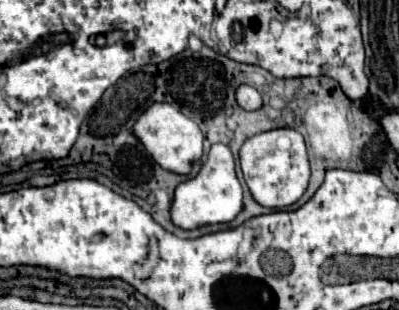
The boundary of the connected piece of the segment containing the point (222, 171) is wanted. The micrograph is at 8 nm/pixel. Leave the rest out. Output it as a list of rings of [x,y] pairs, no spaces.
[[[213,144],[199,174],[175,188],[171,202],[171,222],[183,230],[231,222],[241,212],[241,198],[243,190],[235,174],[235,160],[231,150],[225,144]]]

